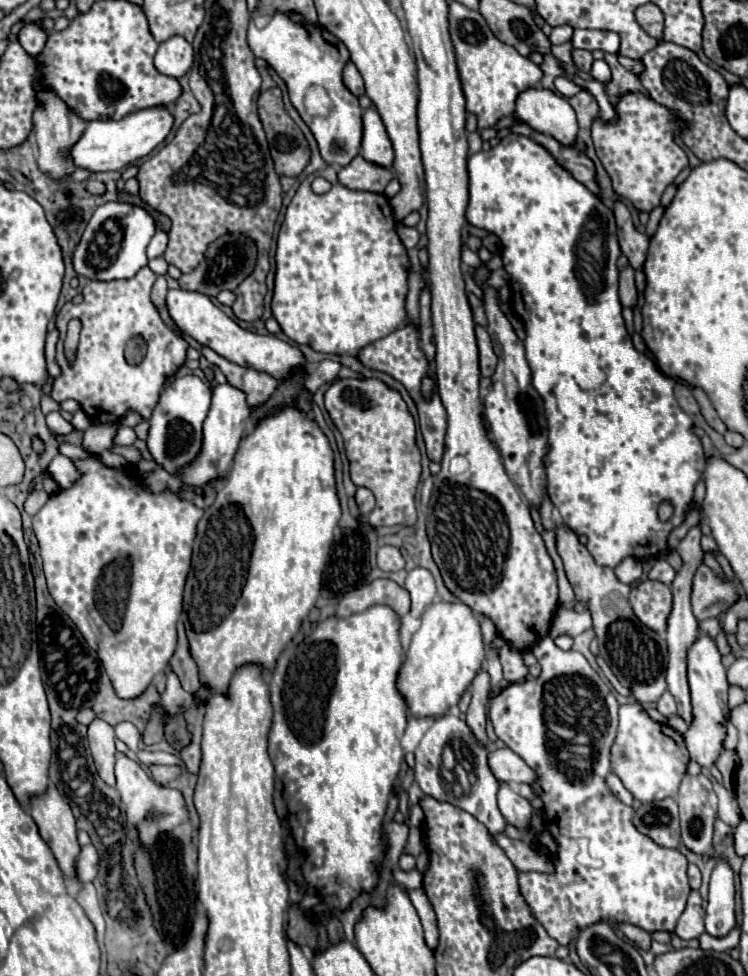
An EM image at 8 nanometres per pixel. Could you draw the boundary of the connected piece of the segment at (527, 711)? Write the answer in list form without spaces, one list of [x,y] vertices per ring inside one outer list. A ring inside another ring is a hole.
[[[550,636],[540,640],[532,652],[542,666],[542,674],[536,680],[514,682],[488,700],[488,716],[496,736],[536,774],[536,780],[530,786],[544,802],[544,824],[556,842],[554,874],[518,872],[518,888],[524,902],[544,930],[562,946],[574,944],[580,928],[598,922],[606,922],[608,926],[630,922],[648,932],[674,932],[676,920],[680,918],[690,894],[686,872],[688,860],[678,850],[660,848],[650,836],[638,832],[632,824],[634,808],[620,802],[606,784],[606,776],[612,772],[610,748],[618,730],[616,698],[580,652],[560,650]],[[574,836],[588,836],[588,840],[594,840],[594,860],[602,862],[600,866],[584,866],[576,860],[578,850]]]

